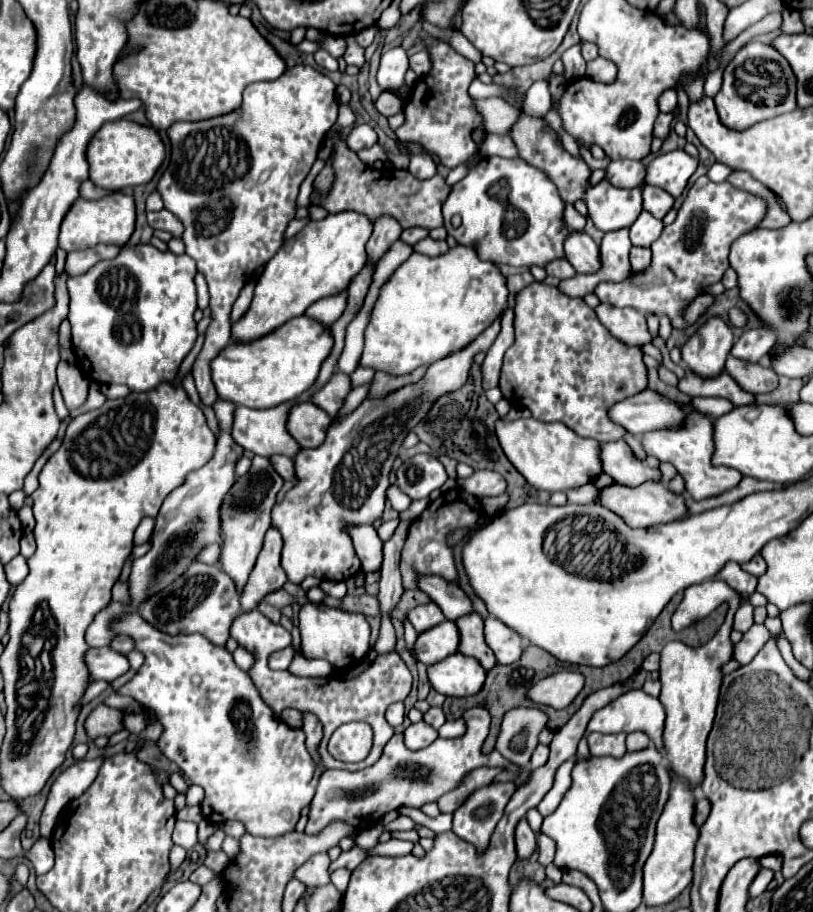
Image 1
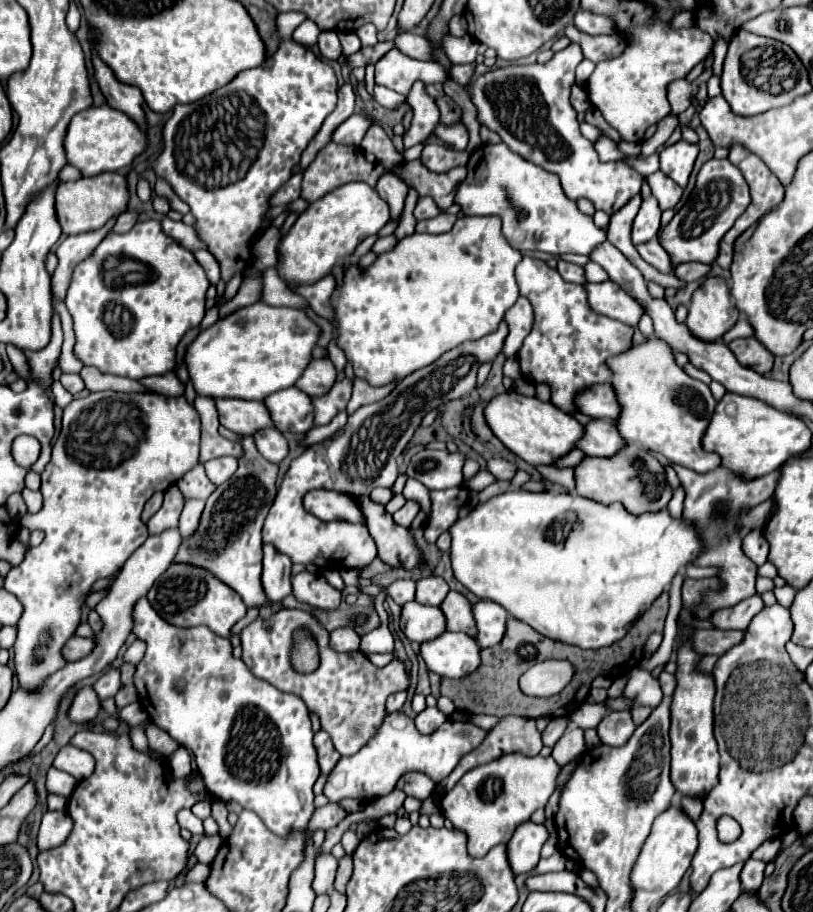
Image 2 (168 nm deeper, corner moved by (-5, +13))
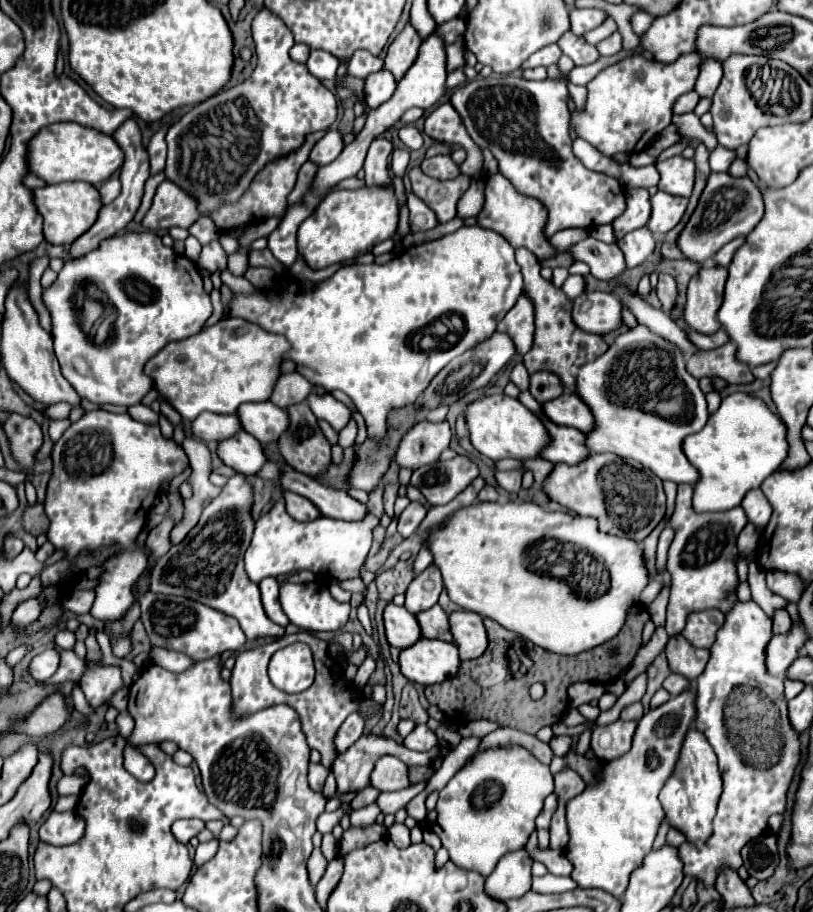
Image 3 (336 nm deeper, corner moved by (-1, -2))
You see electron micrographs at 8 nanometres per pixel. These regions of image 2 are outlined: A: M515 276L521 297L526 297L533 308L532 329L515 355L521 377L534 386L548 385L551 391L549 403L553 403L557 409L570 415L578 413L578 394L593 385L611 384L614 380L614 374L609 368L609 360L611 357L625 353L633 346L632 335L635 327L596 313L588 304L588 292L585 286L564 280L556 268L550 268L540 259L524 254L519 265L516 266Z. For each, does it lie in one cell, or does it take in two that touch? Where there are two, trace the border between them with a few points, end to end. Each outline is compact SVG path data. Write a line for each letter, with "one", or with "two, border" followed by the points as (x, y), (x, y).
A: one

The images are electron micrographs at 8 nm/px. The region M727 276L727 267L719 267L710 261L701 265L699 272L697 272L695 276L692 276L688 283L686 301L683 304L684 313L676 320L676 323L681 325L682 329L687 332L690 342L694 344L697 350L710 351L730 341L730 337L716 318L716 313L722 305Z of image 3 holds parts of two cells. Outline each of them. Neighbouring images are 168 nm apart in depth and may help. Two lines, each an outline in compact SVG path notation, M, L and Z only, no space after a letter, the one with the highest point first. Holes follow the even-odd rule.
M712 261L701 265L699 272L697 272L695 276L692 276L688 283L682 317L684 317L684 321L687 322L694 331L714 333L721 328L721 324L716 318L716 313L722 305L727 276L727 267L719 267L717 264L713 264Z
M682 316L676 320L676 323L681 325L682 329L687 332L690 342L694 344L694 347L697 348L697 350L710 351L713 350L713 348L719 348L730 341L730 337L722 327L714 333L700 333L694 331L694 329L684 321L684 317Z

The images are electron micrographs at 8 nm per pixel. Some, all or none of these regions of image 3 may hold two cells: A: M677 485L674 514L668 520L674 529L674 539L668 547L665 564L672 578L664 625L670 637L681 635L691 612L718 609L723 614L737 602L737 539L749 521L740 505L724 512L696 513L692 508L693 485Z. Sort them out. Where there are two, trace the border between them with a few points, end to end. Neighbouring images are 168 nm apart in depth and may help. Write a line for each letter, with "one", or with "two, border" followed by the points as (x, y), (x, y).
A: one

